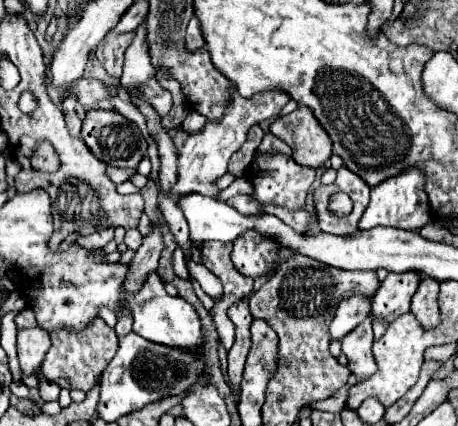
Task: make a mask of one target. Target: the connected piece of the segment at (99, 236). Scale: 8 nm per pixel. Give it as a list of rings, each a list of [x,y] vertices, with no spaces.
[[[106,227],[104,231],[96,231],[92,235],[86,235],[86,237],[80,237],[78,239],[78,245],[86,245],[86,247],[104,247],[110,239],[114,237],[114,227]]]

